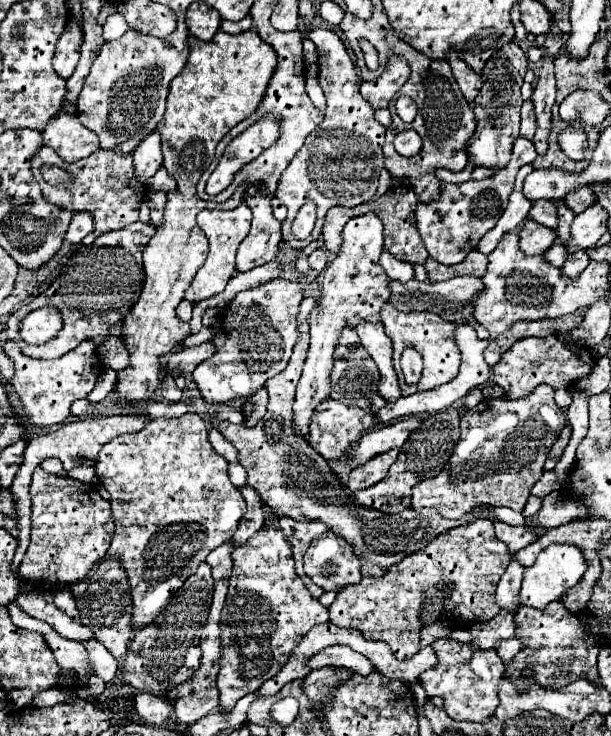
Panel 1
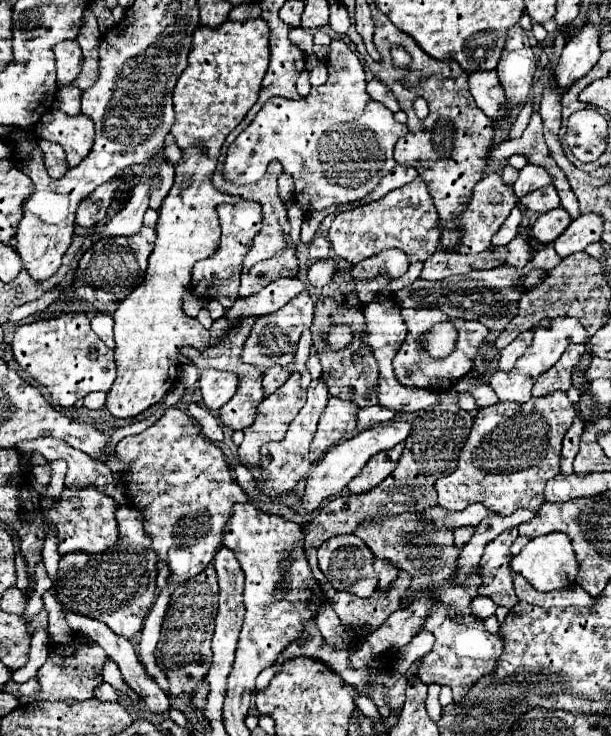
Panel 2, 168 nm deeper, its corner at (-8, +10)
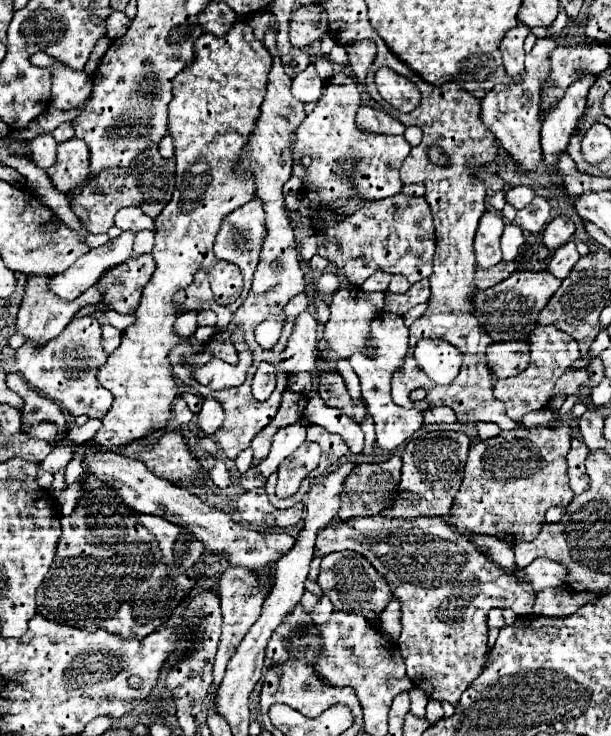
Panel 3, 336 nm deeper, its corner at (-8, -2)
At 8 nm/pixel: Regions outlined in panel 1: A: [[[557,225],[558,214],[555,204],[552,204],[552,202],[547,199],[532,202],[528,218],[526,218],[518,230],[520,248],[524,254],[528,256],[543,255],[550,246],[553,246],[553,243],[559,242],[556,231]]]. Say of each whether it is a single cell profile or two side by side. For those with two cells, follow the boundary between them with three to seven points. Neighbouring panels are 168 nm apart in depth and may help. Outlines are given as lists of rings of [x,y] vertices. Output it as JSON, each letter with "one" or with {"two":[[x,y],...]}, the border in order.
{"A":{"two":[[528,218],[530,217],[555,230]]}}

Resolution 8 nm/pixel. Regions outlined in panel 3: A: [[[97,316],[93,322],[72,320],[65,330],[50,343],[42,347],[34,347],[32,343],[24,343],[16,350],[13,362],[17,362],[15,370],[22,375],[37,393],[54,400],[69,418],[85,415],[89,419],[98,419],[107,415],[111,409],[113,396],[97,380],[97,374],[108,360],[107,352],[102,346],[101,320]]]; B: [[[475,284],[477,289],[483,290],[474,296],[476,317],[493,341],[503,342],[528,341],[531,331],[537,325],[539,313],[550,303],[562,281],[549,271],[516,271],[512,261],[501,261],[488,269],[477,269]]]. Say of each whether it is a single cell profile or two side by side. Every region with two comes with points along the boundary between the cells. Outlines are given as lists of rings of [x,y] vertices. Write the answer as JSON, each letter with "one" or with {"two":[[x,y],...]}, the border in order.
{"A":"one","B":{"two":[[515,271],[501,282],[483,290]]}}

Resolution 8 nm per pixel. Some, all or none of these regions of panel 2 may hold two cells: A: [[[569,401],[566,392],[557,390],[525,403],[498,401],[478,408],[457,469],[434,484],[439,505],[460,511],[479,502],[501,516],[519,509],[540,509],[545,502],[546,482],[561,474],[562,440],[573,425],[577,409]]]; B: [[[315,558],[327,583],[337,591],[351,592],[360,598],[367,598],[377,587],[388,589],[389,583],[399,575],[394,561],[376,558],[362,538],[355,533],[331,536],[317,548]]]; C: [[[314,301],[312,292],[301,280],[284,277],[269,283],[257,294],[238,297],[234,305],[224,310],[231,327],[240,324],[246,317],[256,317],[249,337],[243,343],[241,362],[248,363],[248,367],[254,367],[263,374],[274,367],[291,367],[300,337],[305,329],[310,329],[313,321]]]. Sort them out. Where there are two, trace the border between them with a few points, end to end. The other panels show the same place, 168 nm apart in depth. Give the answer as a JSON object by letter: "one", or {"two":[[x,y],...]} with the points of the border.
{"A":"one","B":{"two":[[374,557],[371,560],[371,565],[376,575],[378,586]]},"C":{"two":[[304,286],[276,310],[256,317]]}}

